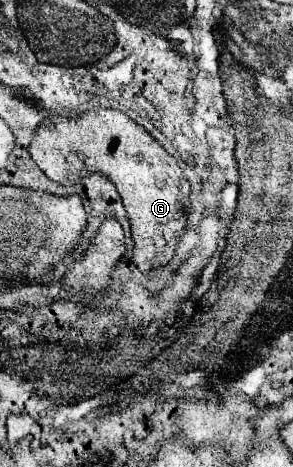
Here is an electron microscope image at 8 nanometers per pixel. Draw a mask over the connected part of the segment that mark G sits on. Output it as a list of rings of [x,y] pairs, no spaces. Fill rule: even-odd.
[[[96,108],[74,120],[50,118],[38,126],[28,152],[56,184],[74,186],[78,184],[78,178],[72,178],[74,172],[96,172],[116,186],[132,226],[134,264],[140,272],[148,274],[174,258],[178,238],[188,230],[190,184],[176,158],[126,114]]]

